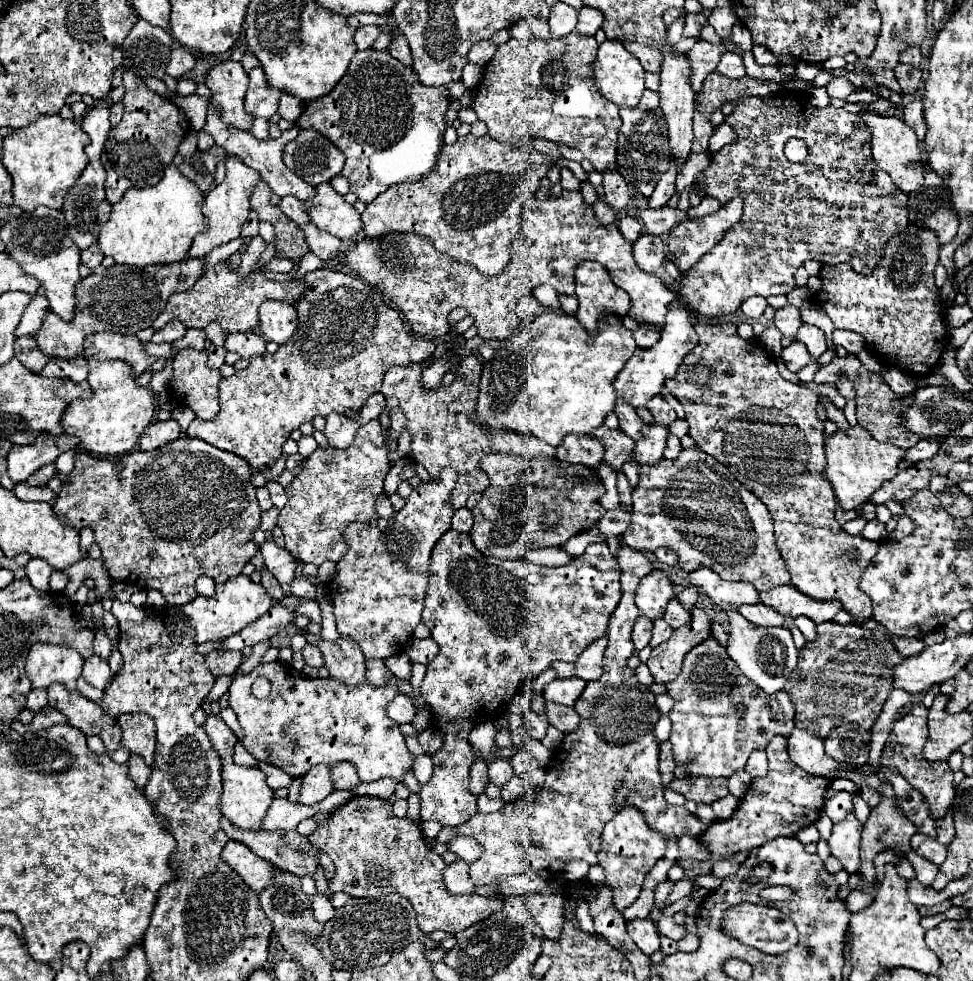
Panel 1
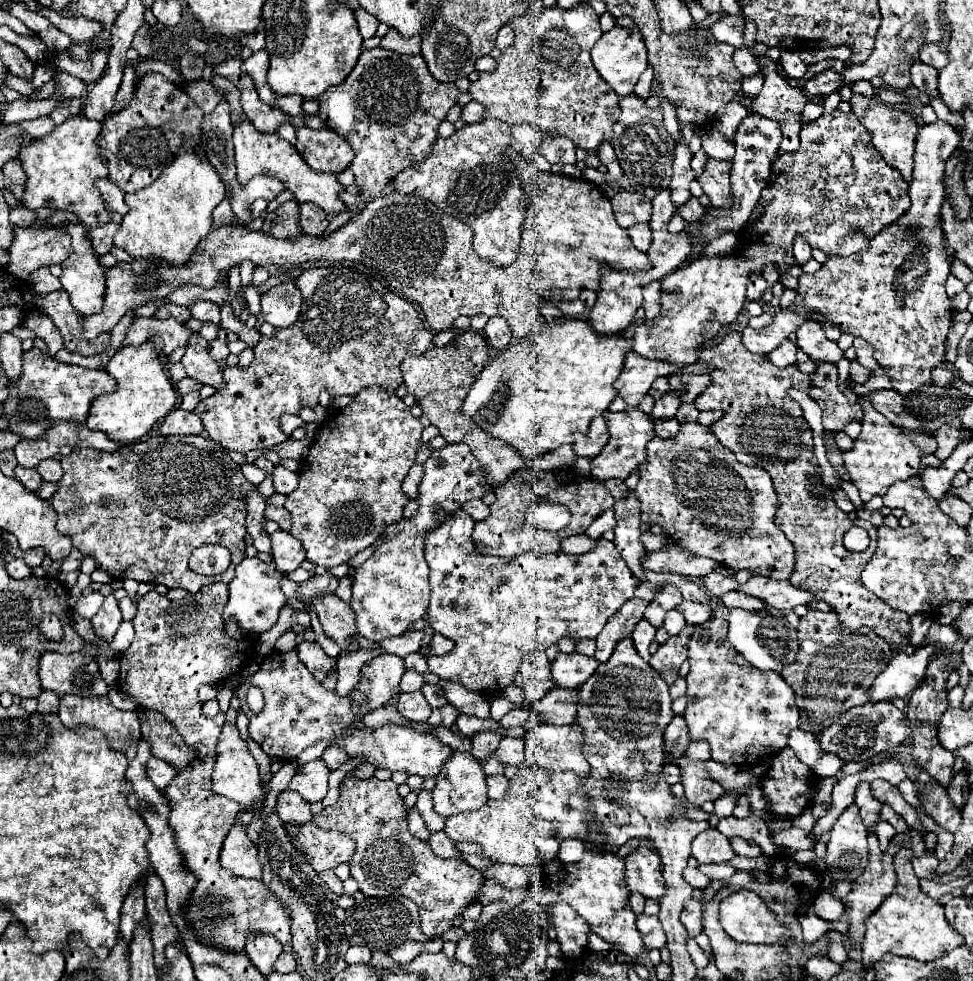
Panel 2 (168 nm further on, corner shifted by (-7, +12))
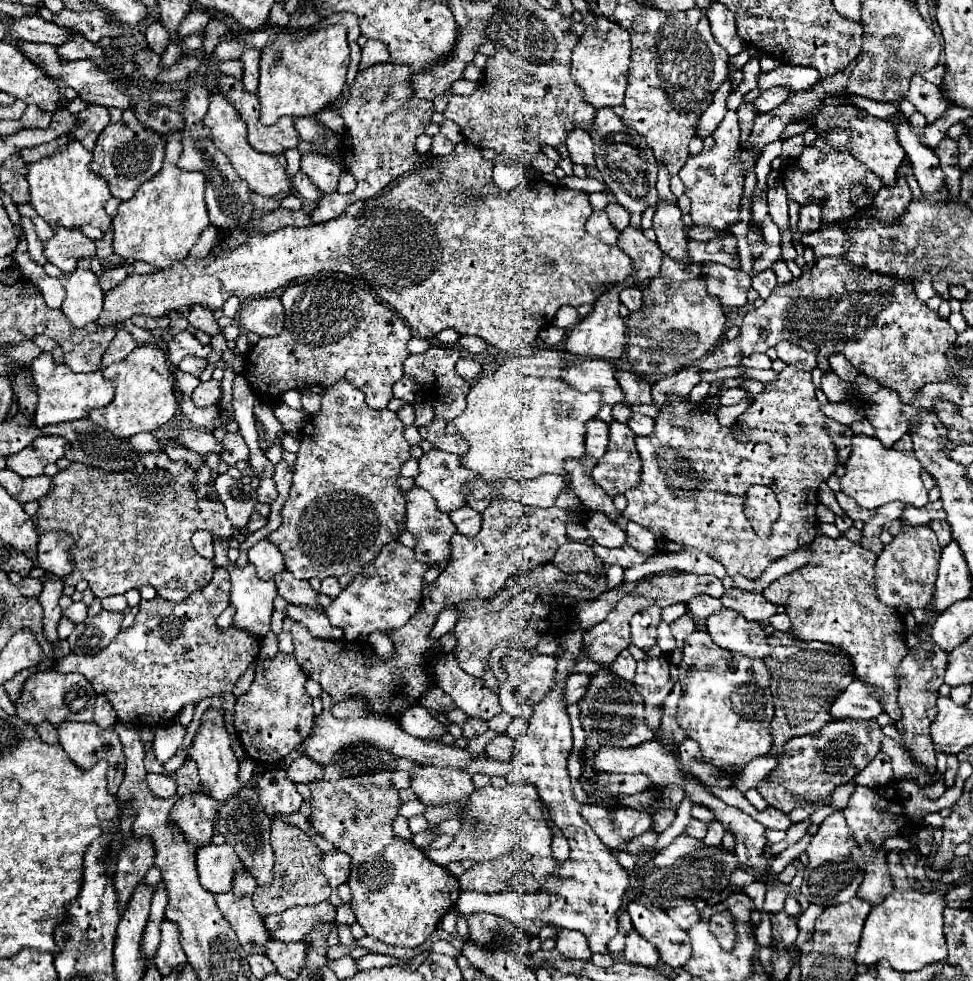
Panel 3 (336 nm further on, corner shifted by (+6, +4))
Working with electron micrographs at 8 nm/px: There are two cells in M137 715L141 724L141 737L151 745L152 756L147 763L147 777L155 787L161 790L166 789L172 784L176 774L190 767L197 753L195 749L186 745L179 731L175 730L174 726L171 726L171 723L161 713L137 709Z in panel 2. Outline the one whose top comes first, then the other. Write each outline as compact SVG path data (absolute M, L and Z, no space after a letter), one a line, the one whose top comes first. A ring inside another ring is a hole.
M137 709L137 715L141 737L150 743L153 757L170 763L178 772L190 767L197 756L195 749L186 745L179 731L161 713Z
M151 756L147 763L147 777L150 782L154 783L155 787L161 790L168 788L174 779L174 776L179 772L170 763L162 761Z

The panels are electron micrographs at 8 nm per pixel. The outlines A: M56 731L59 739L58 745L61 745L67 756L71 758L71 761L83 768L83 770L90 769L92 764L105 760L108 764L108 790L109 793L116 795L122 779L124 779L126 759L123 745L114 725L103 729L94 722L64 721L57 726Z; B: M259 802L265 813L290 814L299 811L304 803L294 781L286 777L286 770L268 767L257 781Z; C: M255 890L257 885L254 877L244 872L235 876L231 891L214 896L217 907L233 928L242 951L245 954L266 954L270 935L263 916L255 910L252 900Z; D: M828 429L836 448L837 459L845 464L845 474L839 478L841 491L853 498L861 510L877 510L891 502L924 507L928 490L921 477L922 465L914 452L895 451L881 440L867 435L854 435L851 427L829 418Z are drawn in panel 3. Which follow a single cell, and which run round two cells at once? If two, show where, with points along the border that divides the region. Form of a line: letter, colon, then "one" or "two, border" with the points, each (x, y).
A: one
B: one
C: one
D: two, border (853, 434), (850, 440), (851, 449), (844, 461), (845, 463)

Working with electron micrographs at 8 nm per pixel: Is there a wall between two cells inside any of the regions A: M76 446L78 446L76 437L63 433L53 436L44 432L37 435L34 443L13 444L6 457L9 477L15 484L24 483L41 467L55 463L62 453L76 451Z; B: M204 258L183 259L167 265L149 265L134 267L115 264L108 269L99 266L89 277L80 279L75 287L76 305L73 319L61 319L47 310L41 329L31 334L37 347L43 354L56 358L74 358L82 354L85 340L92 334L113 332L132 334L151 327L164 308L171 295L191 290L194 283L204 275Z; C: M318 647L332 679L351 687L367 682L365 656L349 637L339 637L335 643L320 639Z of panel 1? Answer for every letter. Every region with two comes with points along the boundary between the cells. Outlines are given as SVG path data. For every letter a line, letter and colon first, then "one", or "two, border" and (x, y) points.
A: one
B: one
C: one

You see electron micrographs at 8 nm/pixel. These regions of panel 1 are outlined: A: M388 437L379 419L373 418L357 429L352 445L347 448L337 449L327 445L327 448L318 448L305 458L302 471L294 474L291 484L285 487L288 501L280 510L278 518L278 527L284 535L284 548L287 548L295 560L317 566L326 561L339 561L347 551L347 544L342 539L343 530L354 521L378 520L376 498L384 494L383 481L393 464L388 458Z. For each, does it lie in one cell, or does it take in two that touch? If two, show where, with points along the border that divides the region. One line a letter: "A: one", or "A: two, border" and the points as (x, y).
A: one

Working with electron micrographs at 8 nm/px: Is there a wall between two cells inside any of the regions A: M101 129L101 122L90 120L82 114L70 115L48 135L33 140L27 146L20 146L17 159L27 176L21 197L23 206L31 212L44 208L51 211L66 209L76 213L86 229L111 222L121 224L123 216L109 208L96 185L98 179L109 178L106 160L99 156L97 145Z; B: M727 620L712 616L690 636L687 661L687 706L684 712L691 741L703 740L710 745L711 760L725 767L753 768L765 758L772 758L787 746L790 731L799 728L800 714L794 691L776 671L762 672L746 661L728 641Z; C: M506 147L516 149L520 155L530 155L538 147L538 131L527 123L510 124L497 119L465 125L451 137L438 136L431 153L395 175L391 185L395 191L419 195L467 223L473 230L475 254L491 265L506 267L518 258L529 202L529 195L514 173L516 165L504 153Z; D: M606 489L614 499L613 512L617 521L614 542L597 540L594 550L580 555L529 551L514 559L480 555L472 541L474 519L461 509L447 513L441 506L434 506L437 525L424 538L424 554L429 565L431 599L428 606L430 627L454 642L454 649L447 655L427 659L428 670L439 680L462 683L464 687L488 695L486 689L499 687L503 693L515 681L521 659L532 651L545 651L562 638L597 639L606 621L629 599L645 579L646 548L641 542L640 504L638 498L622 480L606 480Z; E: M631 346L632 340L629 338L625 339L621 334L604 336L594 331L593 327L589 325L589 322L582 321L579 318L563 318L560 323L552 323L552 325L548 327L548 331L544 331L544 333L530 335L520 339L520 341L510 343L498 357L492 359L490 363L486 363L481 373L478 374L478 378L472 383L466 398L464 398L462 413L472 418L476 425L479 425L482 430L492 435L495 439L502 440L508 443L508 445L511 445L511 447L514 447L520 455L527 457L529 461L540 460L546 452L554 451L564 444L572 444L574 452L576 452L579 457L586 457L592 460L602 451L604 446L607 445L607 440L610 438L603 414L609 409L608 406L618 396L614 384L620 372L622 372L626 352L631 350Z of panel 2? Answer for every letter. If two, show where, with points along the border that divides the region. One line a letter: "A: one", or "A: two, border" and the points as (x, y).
A: one
B: one
C: one
D: two, border (613, 542), (615, 549), (639, 583)
E: two, border (602, 416), (597, 416), (585, 433), (576, 431), (572, 435), (572, 443)

